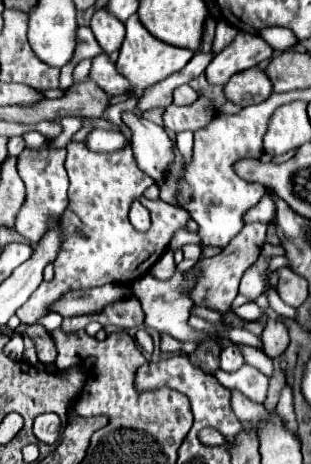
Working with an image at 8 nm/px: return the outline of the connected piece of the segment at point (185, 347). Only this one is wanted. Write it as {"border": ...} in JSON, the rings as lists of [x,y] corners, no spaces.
{"border":[[[159,332],[161,339],[161,349],[163,352],[177,352],[183,354],[189,354],[198,349],[198,344],[192,342],[183,342],[174,339],[172,336]]]}

